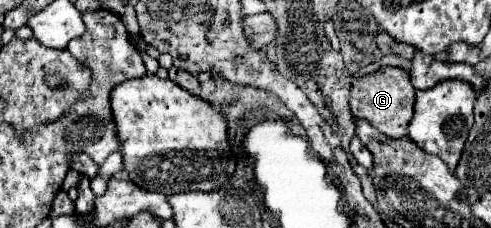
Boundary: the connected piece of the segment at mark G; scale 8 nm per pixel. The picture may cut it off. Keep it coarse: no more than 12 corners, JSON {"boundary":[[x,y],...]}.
{"boundary":[[384,66],[352,82],[350,110],[402,138],[414,114],[410,72]]}

